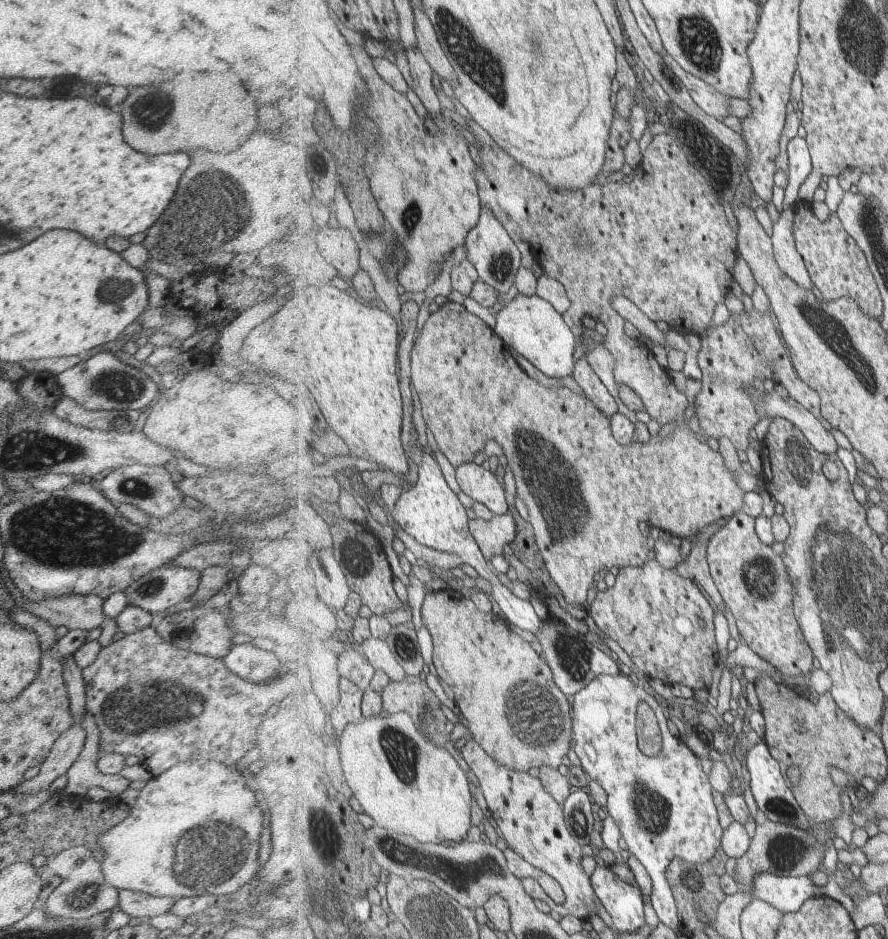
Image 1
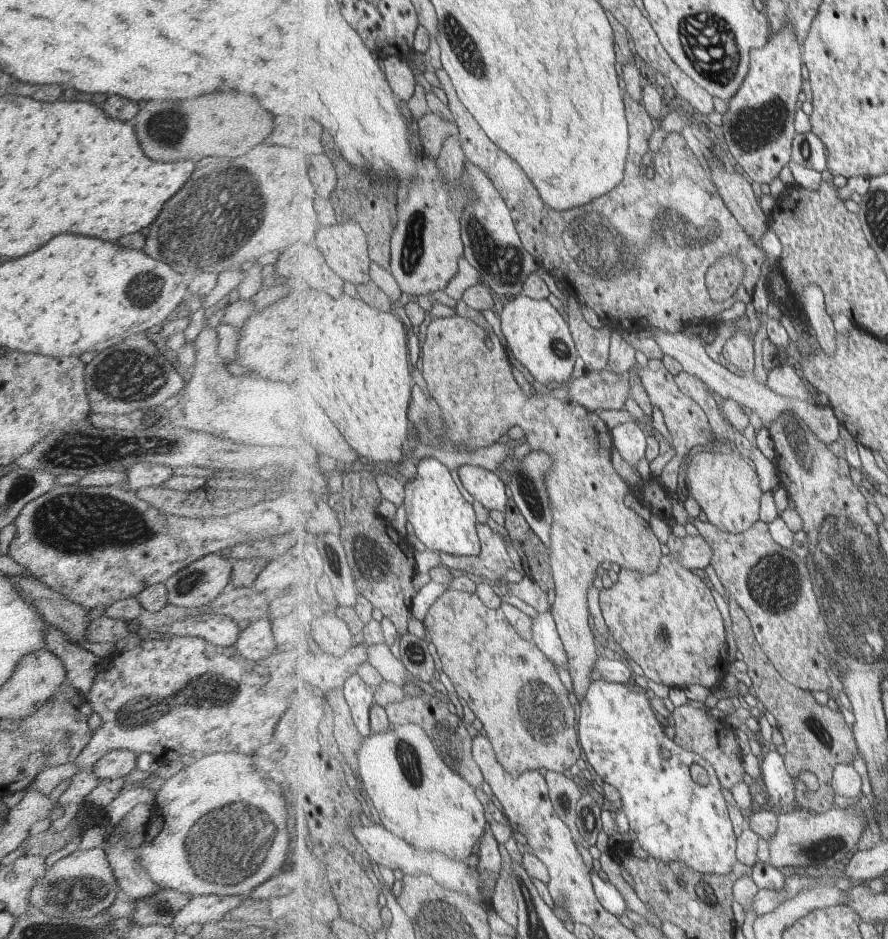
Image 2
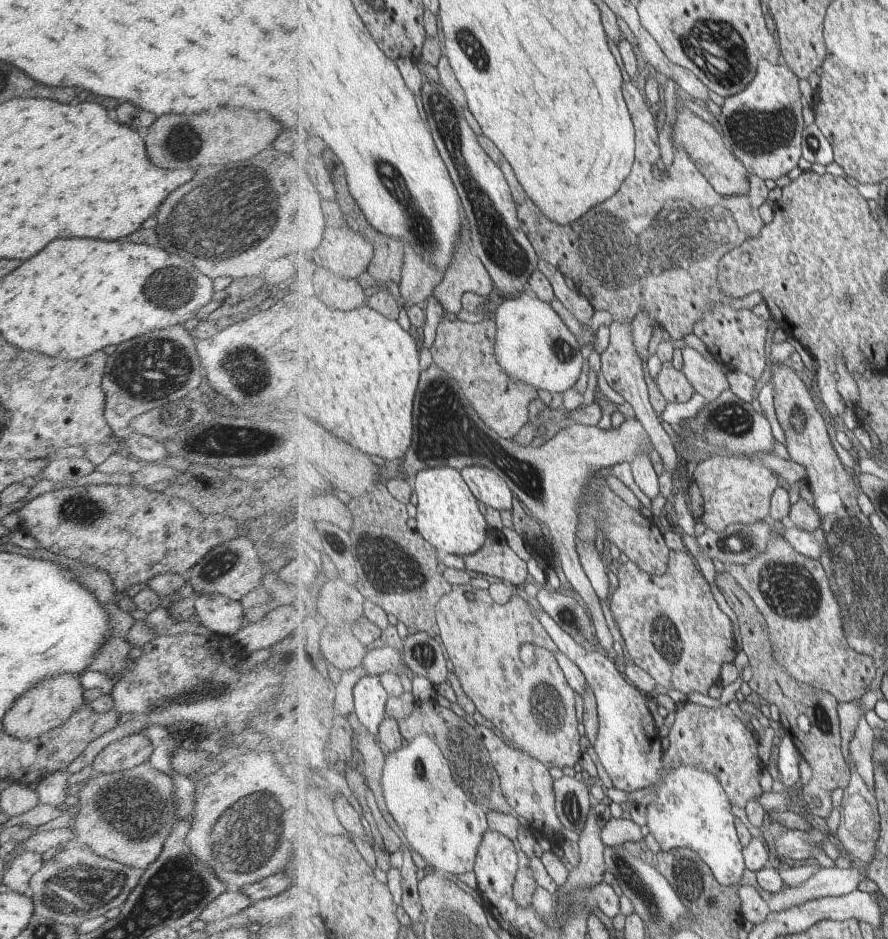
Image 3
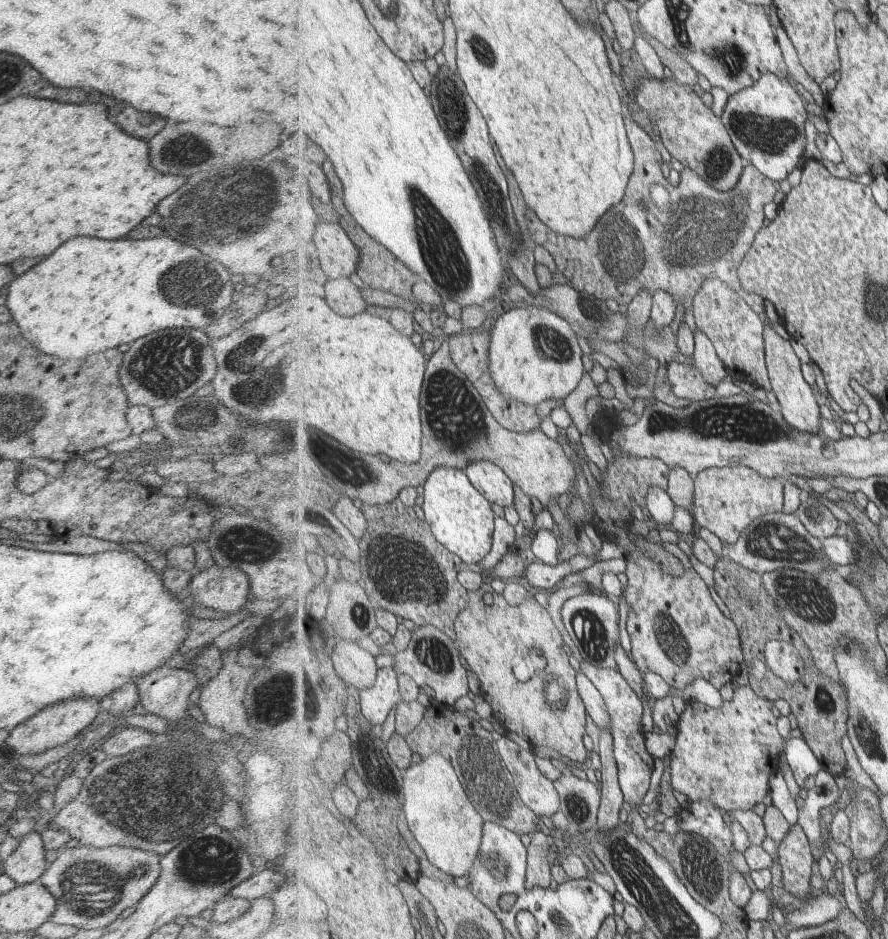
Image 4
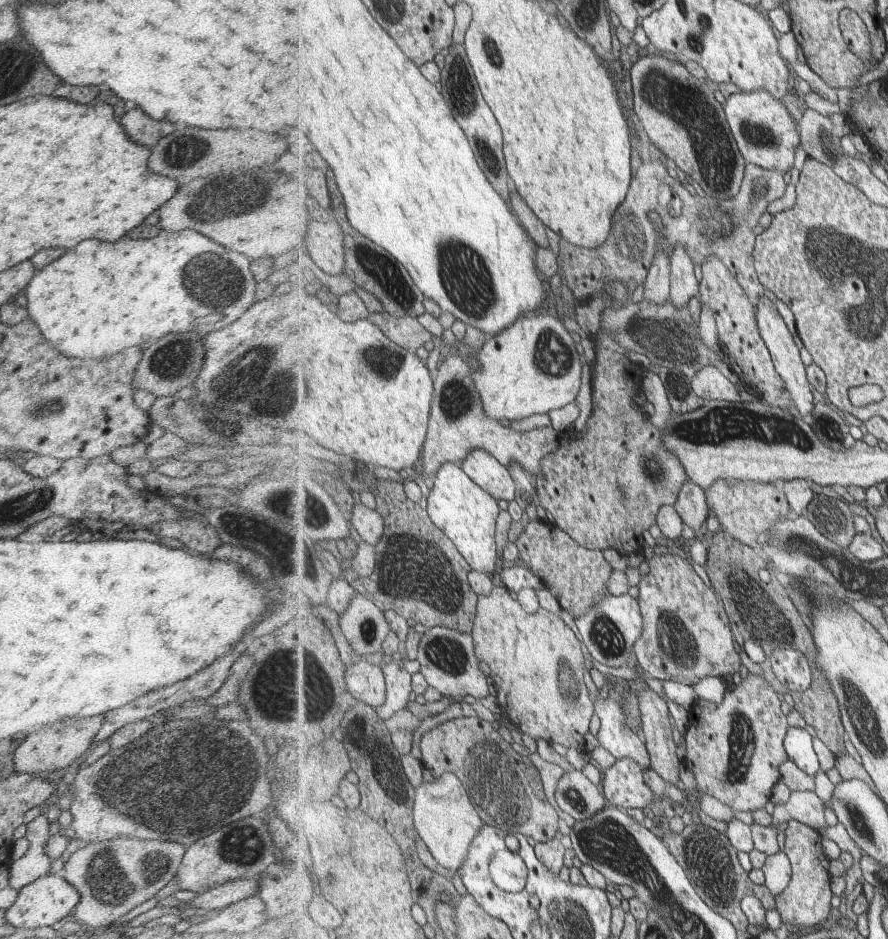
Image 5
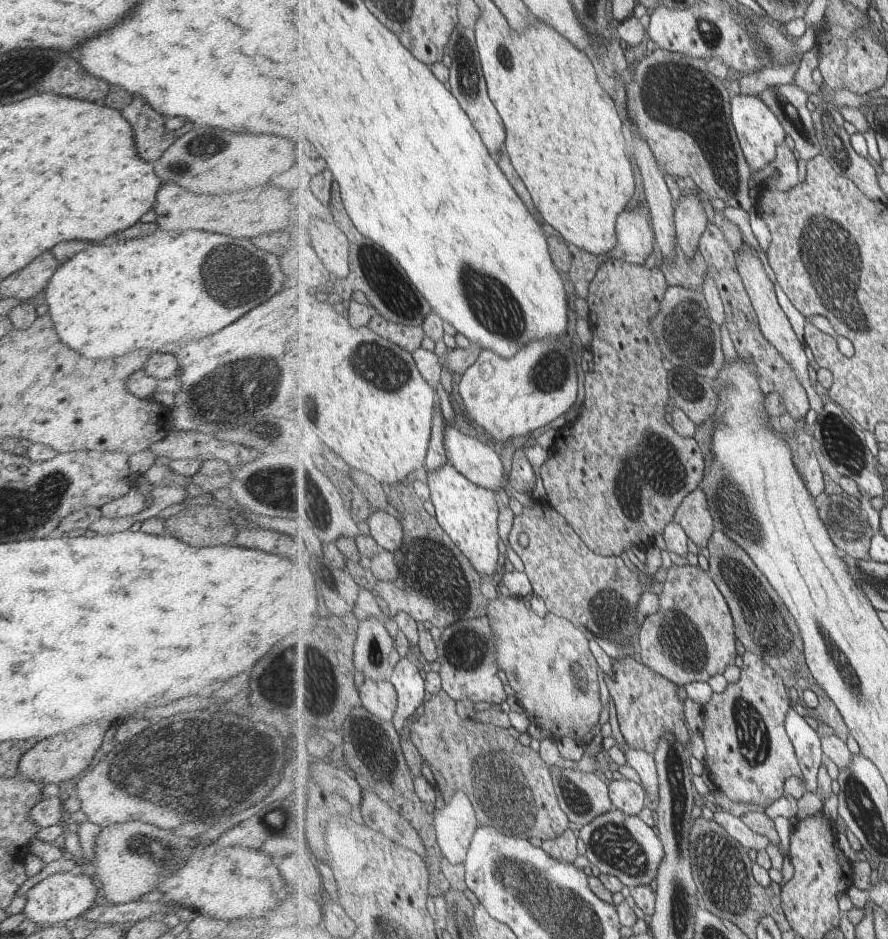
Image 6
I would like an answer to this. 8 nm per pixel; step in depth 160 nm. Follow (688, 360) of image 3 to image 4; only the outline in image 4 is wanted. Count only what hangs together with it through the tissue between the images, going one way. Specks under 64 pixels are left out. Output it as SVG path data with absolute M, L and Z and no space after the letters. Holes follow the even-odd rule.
M697 328L693 334L695 338L694 366L715 386L723 378L727 378L727 376L731 378L726 362L719 356L716 346L713 345L713 341L707 336L707 333Z

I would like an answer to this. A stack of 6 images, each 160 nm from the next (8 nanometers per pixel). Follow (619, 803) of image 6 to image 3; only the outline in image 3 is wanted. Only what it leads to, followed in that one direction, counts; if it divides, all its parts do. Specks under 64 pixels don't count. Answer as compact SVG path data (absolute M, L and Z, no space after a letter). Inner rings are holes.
M531 612L559 650L579 662L589 686L594 690L600 728L598 739L591 745L614 787L628 793L655 786L657 801L646 806L649 833L663 850L687 847L698 852L722 885L739 884L746 868L744 846L741 846L735 830L732 802L719 779L710 771L696 766L667 771L664 764L666 753L661 748L661 736L653 714L647 708L648 700L625 677L622 668L615 668L605 654L586 652L581 647L580 639L574 638L549 614Z

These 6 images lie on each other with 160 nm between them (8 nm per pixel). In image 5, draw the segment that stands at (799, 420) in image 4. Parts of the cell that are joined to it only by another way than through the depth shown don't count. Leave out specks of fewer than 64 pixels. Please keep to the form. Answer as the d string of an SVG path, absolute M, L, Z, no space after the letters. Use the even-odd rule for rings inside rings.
M763 295L758 302L757 308L759 331L761 332L761 337L765 340L765 344L767 344L767 348L769 348L769 352L771 352L775 370L783 378L783 382L787 384L787 390L789 390L789 396L791 396L791 400L795 404L795 409L801 416L809 418L809 412L813 412L813 408L815 408L815 396L813 396L811 384L807 380L807 370L805 370L807 366L801 360L801 350L795 344L795 336L791 334L791 330L785 324L781 312L777 310L776 302L773 302L769 296Z

